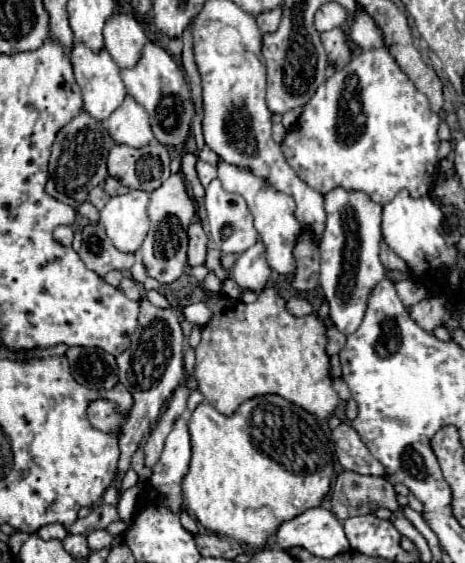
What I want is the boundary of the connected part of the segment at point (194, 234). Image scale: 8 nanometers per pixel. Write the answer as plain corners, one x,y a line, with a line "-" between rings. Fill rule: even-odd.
193,221
187,229
187,235
189,235
189,251
187,251
187,257
189,257
189,265
203,265
205,263
205,255
207,255
207,243
209,243
209,237
207,233
203,231
201,223
199,221

